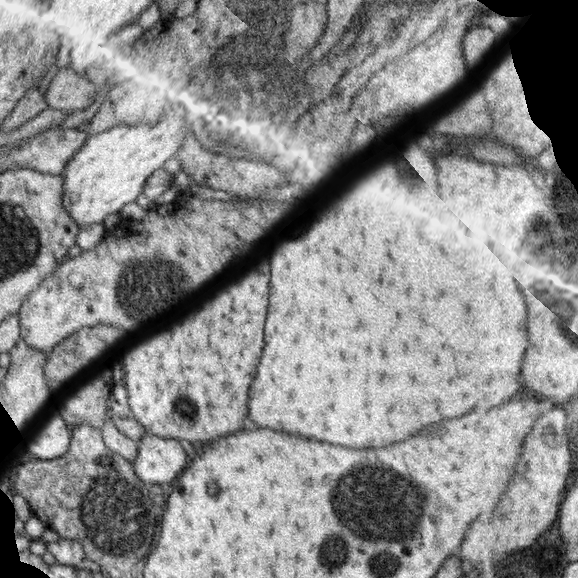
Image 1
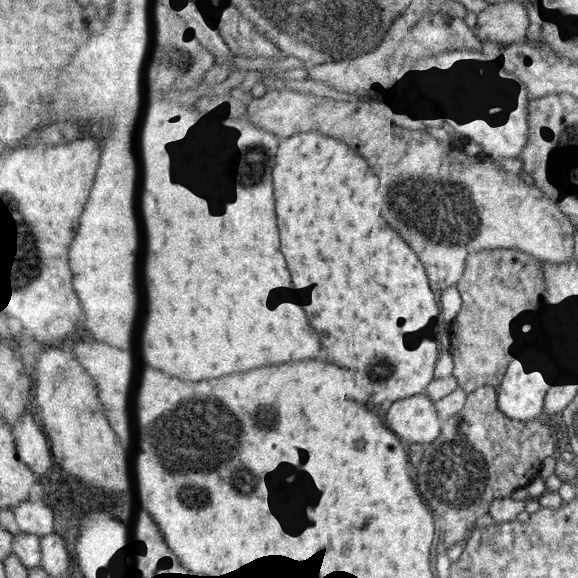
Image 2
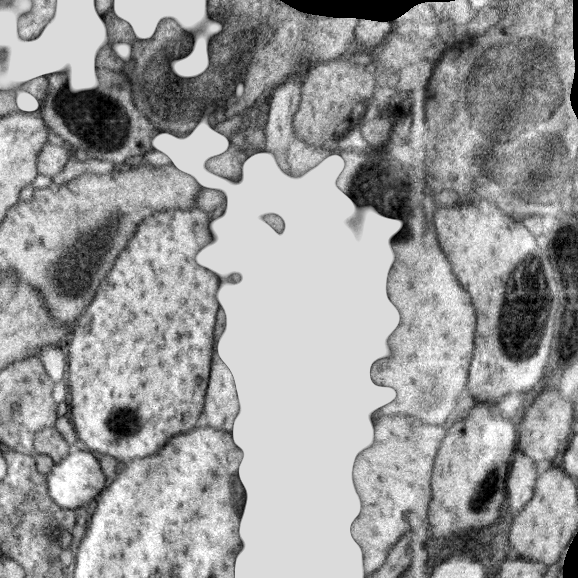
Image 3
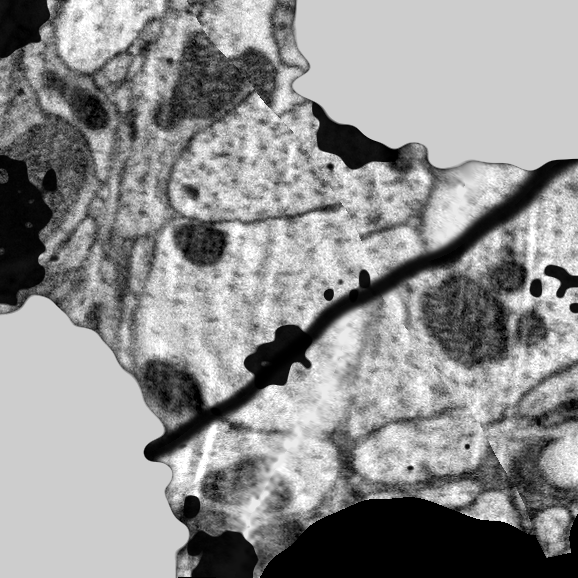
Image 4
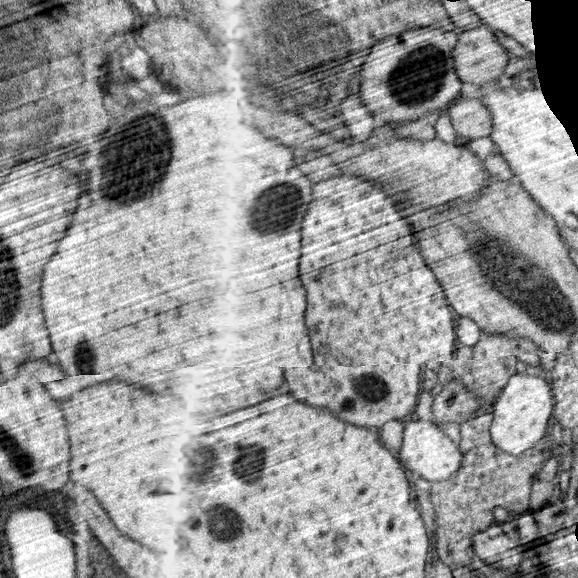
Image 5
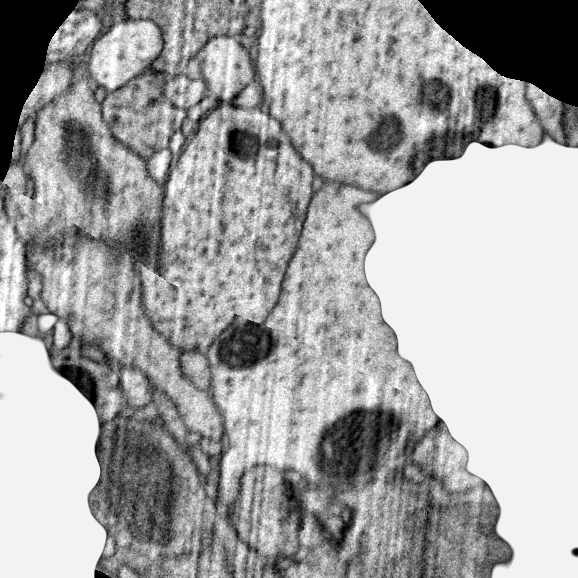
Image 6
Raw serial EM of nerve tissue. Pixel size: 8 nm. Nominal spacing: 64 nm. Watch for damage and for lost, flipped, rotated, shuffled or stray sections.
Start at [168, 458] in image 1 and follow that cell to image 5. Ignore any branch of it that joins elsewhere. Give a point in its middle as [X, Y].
[425, 450]

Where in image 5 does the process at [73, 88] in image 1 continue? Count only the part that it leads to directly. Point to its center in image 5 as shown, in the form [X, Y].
[478, 58]

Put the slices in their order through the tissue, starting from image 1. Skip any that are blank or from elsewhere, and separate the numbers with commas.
1, 2, 4, 3, 6, 5

